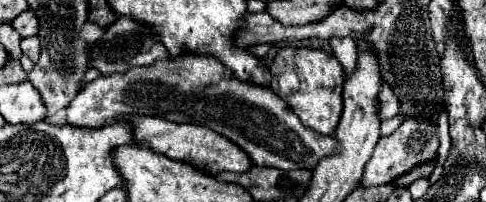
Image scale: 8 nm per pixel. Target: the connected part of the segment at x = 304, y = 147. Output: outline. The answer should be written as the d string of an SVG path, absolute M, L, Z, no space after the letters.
M187 54L179 60L157 60L143 68L115 76L99 76L83 86L83 90L67 106L67 124L79 128L101 128L107 122L125 116L157 116L169 122L199 124L219 132L237 146L241 146L255 166L269 166L279 170L313 170L325 156L337 152L335 137L324 136L303 128L295 112L271 92L269 86L247 84L235 80L223 64L213 56Z

